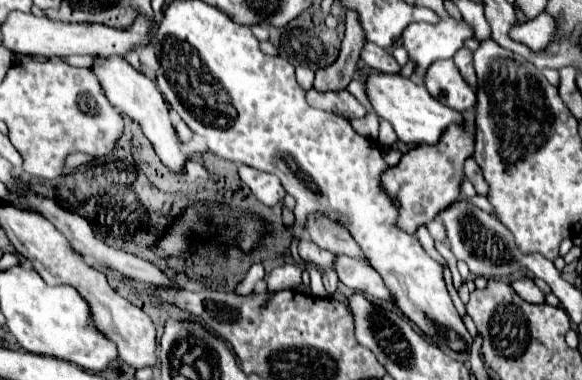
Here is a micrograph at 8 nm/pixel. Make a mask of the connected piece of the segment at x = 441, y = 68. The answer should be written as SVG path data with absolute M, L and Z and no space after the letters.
M437 60L429 66L425 74L425 86L431 96L437 96L441 104L449 104L449 108L457 108L457 112L467 112L475 106L475 90L465 84L455 62Z

